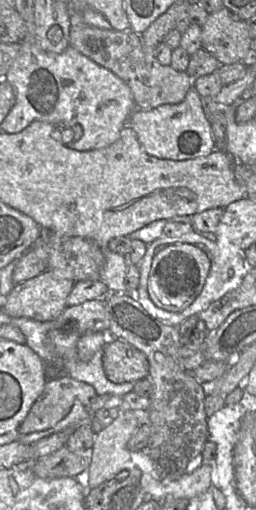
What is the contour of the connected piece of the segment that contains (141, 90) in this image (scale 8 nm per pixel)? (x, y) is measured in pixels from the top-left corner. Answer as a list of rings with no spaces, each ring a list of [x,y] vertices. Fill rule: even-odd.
[[[75,22],[70,32],[69,46],[121,78],[130,87],[138,109],[150,110],[164,104],[178,104],[194,84],[186,71],[162,65],[154,53],[143,46],[140,35],[131,30],[101,29]]]

